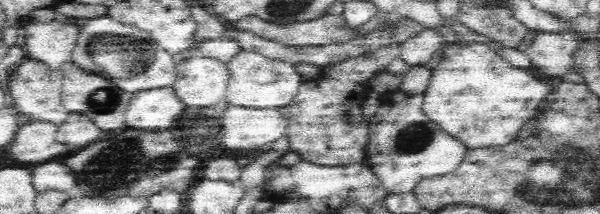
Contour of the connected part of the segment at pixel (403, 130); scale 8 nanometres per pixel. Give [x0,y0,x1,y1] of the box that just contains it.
[365,90,467,192]

